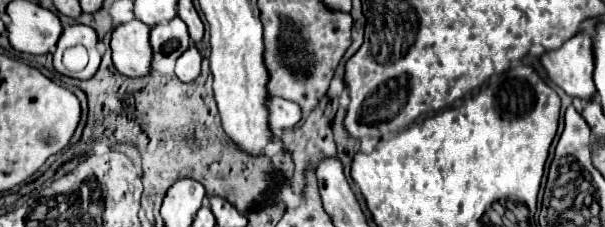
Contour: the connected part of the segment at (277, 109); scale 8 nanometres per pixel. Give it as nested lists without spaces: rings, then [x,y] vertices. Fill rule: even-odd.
[[[269,96],[265,100],[265,106],[269,112],[269,126],[273,128],[273,132],[283,132],[287,128],[293,128],[303,118],[301,108],[297,108],[297,104],[285,98]]]

